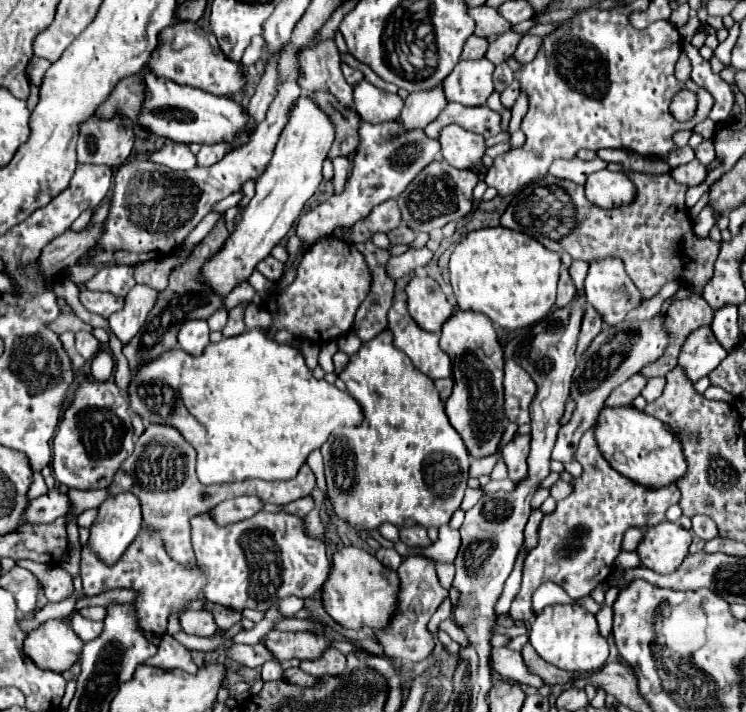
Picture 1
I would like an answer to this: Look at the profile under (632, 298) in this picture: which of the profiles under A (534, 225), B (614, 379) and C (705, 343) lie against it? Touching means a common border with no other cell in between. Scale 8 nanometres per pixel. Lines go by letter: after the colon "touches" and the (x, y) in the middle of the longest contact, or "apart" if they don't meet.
A: touches (624, 270)
B: touches (615, 324)
C: apart

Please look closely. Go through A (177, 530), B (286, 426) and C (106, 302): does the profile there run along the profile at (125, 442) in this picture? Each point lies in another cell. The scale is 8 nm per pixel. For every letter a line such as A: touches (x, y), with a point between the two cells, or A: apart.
A: touches (122, 463)
B: touches (129, 403)
C: apart

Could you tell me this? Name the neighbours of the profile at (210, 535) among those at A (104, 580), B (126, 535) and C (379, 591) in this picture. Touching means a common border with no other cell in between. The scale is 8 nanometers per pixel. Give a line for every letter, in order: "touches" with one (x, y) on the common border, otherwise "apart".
A: touches (204, 577)
B: apart
C: touches (327, 576)

